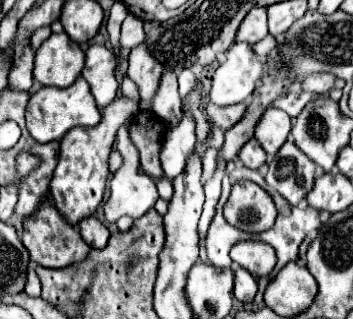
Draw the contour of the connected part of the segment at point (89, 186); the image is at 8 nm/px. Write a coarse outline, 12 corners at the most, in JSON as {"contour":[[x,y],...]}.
{"contour":[[118,96],[60,142],[50,196],[78,224],[102,202],[116,132],[138,112]]}

